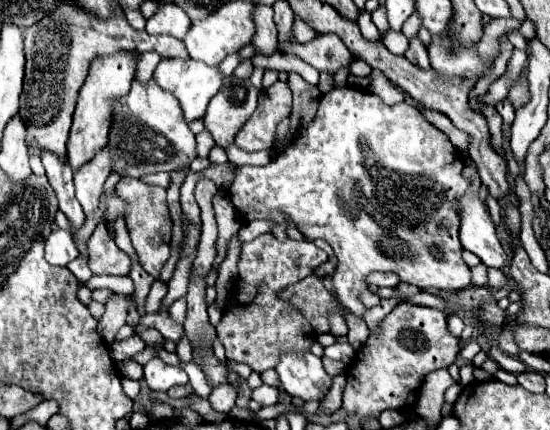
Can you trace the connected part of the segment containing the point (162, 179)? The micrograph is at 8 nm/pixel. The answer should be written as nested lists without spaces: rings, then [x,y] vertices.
[[[159,172],[157,174],[148,175],[147,178],[142,178],[142,180],[167,189],[169,187],[170,174],[167,172]]]

